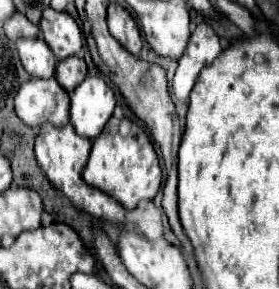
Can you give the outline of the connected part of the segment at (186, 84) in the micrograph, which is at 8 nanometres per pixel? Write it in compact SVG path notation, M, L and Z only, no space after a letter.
M198 24L190 36L186 52L178 60L178 70L172 80L172 94L180 102L188 102L196 76L204 66L210 66L222 54L220 40L208 24Z

